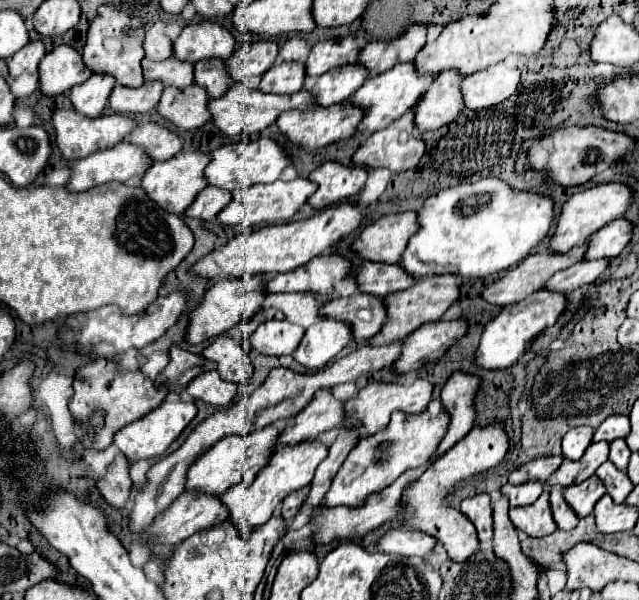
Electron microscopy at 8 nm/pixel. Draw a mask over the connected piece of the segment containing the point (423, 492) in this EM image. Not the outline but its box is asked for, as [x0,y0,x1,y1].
[404,423,508,563]

